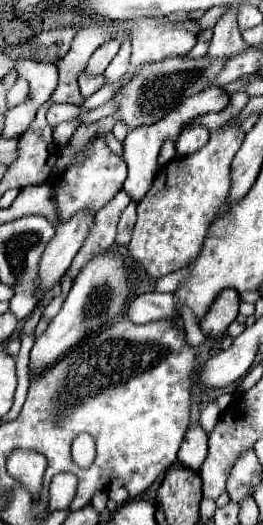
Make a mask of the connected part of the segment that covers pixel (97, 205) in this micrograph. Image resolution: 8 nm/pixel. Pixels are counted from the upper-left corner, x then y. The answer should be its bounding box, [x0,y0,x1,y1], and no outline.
[53,138,127,224]

